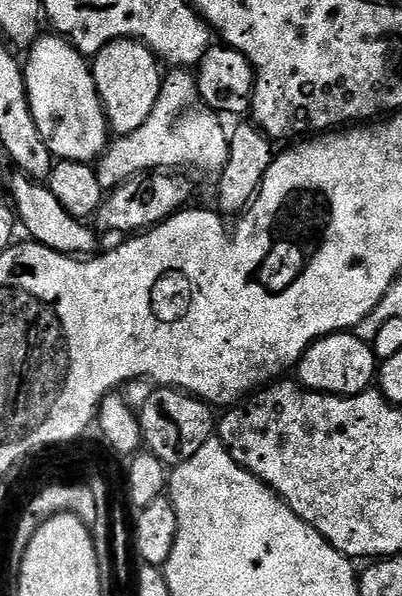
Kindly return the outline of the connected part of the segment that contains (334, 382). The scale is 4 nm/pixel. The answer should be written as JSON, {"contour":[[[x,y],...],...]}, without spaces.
{"contour":[[[354,332],[327,334],[304,352],[296,367],[297,381],[306,389],[321,394],[363,394],[376,382],[380,362],[374,359],[374,348],[371,343],[360,340]]]}

